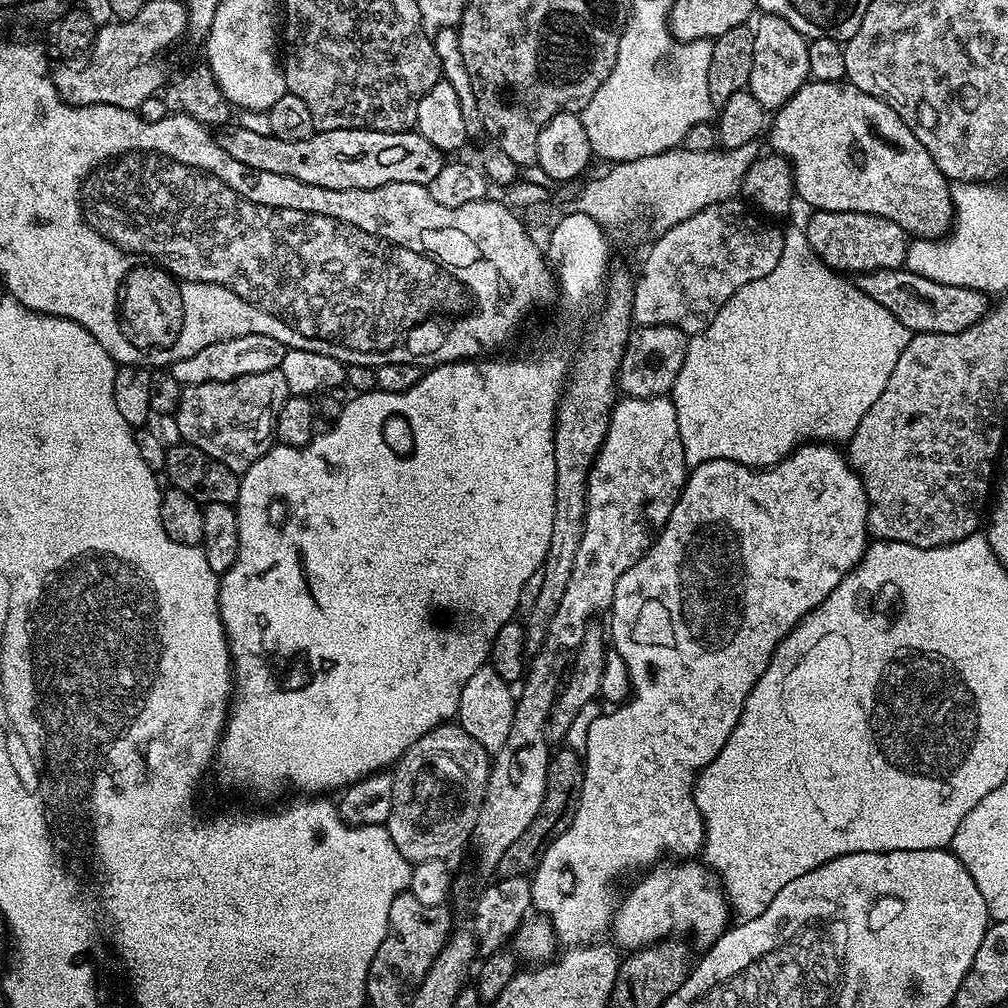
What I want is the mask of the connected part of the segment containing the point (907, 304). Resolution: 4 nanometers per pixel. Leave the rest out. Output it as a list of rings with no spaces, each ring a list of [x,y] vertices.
[[[907,267],[863,273],[855,285],[858,290],[862,290],[862,294],[886,306],[886,310],[890,310],[890,314],[894,314],[894,318],[898,318],[898,322],[902,322],[902,326],[906,326],[912,334],[958,334],[958,330],[974,326],[974,322],[981,320],[990,307],[989,293],[973,288],[946,286],[942,282],[922,278],[922,274],[909,272]]]

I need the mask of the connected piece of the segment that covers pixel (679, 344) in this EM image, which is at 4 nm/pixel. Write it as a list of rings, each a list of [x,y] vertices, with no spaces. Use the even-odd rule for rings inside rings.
[[[646,324],[633,327],[616,375],[619,391],[625,397],[637,400],[645,400],[651,396],[668,396],[678,378],[678,370],[682,370],[688,341],[689,337],[674,326]]]

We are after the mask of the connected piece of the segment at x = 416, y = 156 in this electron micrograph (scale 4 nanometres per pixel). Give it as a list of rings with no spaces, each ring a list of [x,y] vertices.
[[[230,122],[217,131],[216,137],[222,150],[234,158],[240,166],[250,166],[251,169],[260,170],[263,173],[282,174],[303,184],[322,186],[326,190],[339,192],[370,190],[394,182],[410,182],[427,186],[430,182],[434,182],[438,170],[442,170],[446,163],[445,153],[440,152],[438,146],[434,146],[434,142],[426,142],[426,138],[422,138],[422,134],[415,130],[411,132],[383,132],[361,128],[326,130],[325,132],[317,131],[310,138],[302,138],[302,141],[286,142],[285,139],[279,139],[265,131],[258,132]]]

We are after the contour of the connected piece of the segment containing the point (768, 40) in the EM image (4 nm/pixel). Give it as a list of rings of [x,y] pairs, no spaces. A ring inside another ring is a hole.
[[[767,14],[757,15],[754,23],[754,62],[750,65],[750,78],[746,91],[754,94],[766,110],[775,110],[810,79],[809,41],[786,18]]]

